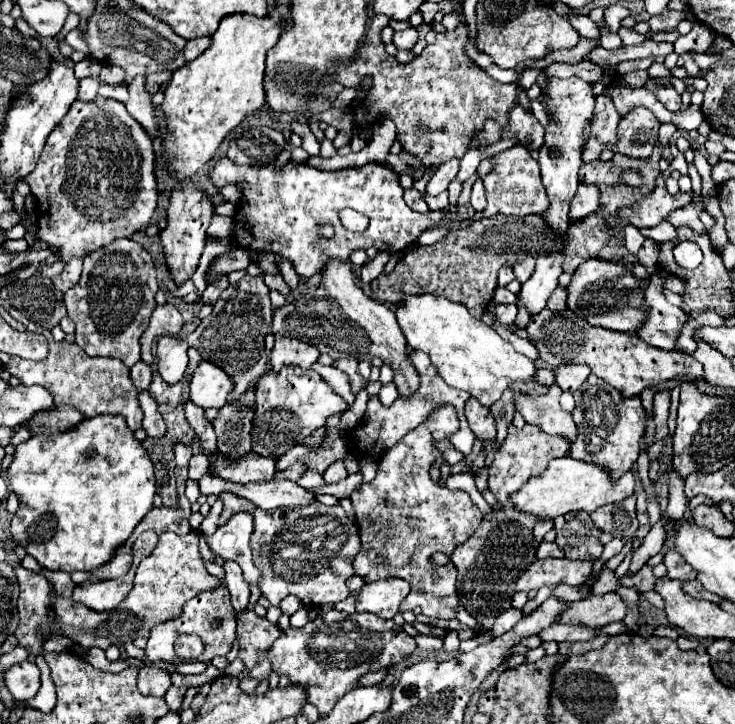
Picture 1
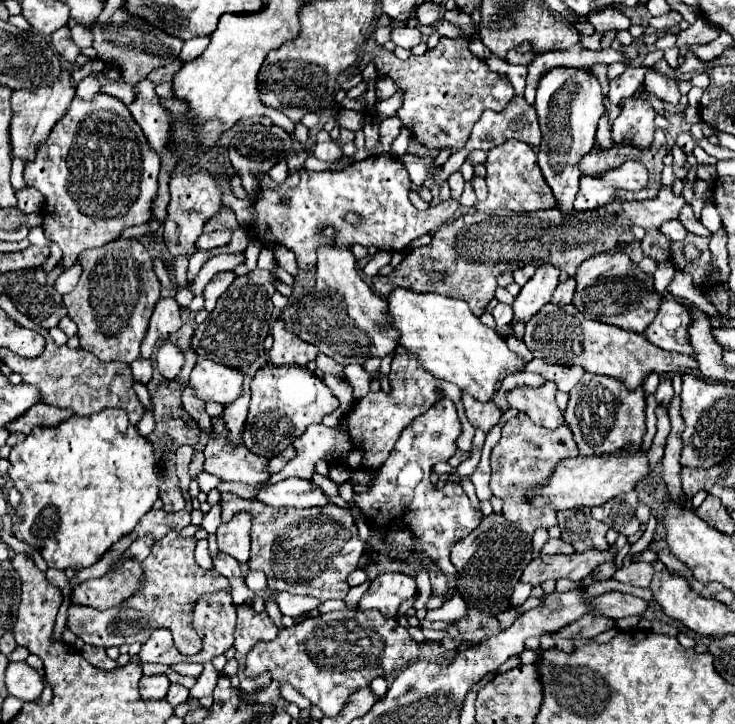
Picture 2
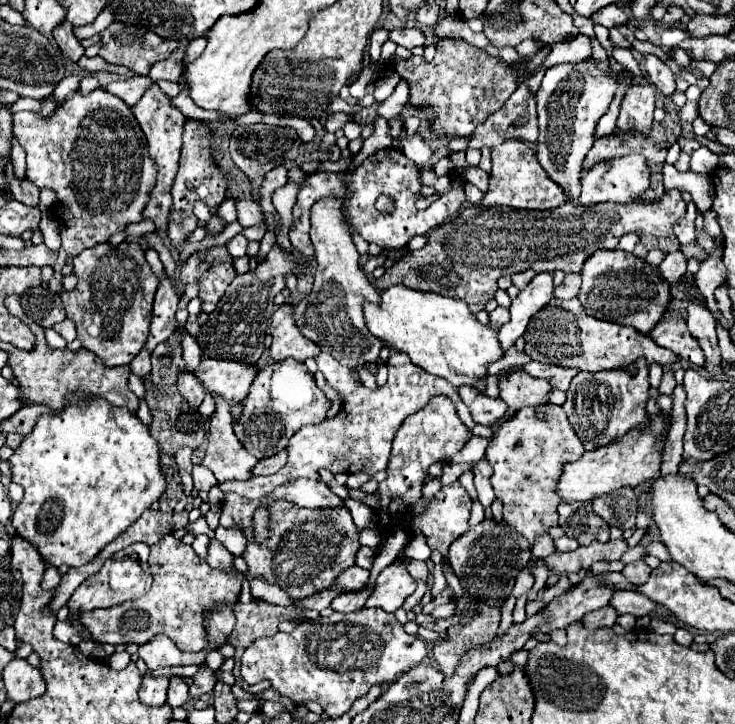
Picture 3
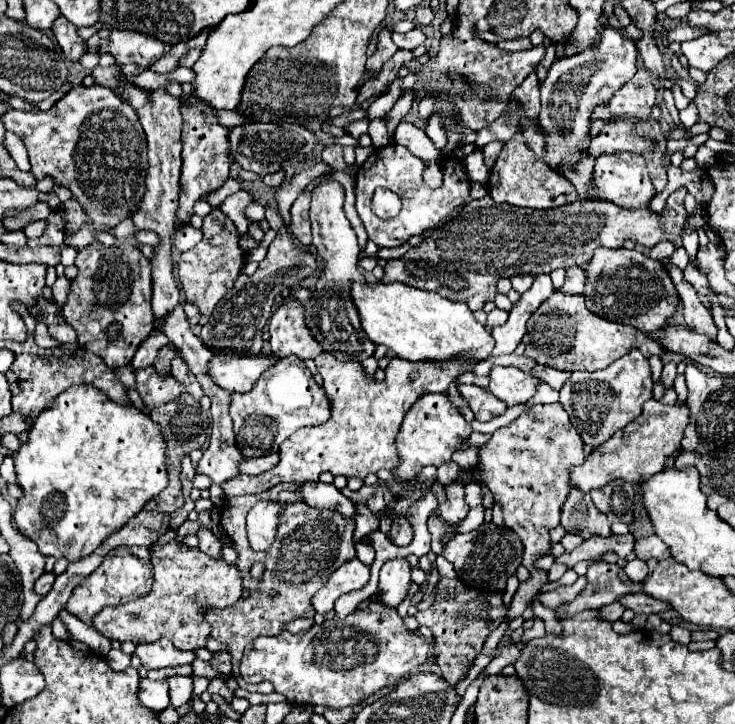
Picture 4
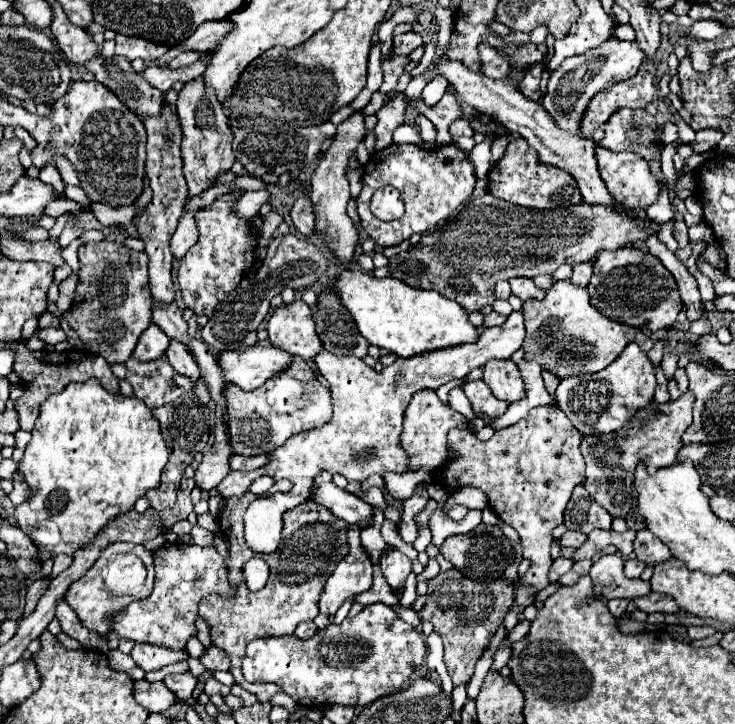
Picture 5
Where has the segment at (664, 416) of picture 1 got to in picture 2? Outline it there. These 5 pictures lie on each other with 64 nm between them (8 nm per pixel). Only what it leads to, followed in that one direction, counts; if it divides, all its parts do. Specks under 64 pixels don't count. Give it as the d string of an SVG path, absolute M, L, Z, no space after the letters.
M662 378L662 382L660 382L660 386L658 386L658 390L656 390L656 394L654 394L654 398L656 398L656 402L668 408L668 406L670 406L670 400L672 400L672 396L674 396L674 390L672 390L672 382L670 382L668 378Z

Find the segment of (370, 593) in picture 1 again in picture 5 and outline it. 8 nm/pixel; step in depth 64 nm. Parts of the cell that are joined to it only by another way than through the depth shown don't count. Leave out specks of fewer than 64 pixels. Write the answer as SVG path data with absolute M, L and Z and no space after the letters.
M392 550L388 556L382 558L380 570L382 570L382 576L386 578L392 594L400 596L404 592L404 582L408 578L408 574L412 572L412 562L400 550Z

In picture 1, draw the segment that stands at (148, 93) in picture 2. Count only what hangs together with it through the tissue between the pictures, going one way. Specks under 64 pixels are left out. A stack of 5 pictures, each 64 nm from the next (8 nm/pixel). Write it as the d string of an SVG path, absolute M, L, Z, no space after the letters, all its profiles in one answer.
M136 76L130 84L128 84L128 92L130 92L130 100L126 102L126 110L130 112L130 116L134 120L138 120L142 124L142 128L146 132L156 132L158 130L158 118L154 114L154 104L152 104L152 96L144 90L144 76Z

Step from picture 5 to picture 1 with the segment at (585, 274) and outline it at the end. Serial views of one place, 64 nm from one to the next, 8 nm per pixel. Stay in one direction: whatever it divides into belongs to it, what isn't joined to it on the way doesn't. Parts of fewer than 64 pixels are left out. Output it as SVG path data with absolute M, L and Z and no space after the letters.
M558 286L558 288L552 292L552 296L548 298L546 308L552 310L552 312L562 312L562 310L566 308L566 306L564 306L564 298L566 298L566 288Z

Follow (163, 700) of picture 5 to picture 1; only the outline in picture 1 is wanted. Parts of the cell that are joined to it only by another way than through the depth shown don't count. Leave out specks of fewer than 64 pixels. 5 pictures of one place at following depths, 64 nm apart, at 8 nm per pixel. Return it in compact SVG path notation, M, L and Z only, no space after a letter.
M142 666L138 672L138 690L144 696L164 696L172 686L170 674L156 666Z

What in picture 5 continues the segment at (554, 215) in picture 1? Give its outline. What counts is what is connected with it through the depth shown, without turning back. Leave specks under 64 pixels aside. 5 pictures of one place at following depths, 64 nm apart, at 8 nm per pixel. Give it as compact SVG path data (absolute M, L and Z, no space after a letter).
M612 36L608 42L592 48L584 54L566 58L550 74L546 94L542 98L542 106L552 116L552 120L556 122L556 126L560 130L566 130L570 134L580 134L580 122L582 122L582 116L584 116L590 100L598 92L610 90L616 82L632 78L642 62L644 62L644 54L640 54L640 48L636 46L636 42L624 42L624 40L618 40L616 36Z

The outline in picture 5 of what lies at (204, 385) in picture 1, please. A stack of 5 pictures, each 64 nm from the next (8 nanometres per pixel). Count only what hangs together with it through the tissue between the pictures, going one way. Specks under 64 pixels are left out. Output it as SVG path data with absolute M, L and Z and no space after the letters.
M256 344L250 348L222 352L216 362L222 370L224 382L242 390L254 390L272 374L280 374L290 364L290 354L276 350L270 344Z

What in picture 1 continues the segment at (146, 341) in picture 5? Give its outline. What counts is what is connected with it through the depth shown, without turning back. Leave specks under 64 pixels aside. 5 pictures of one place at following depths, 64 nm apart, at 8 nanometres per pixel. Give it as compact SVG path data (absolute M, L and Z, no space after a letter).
M140 360L138 364L134 364L130 368L130 378L132 378L132 382L134 382L134 386L136 386L138 392L148 390L148 386L152 382L152 368L146 362Z

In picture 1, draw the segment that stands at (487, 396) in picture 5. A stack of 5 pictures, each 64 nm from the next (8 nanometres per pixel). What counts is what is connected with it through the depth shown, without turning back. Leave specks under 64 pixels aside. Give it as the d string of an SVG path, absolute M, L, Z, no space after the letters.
M474 398L468 400L466 418L468 418L468 424L470 424L474 436L480 442L494 442L496 440L496 422L494 422L490 410L486 406L482 406L480 402L476 402Z

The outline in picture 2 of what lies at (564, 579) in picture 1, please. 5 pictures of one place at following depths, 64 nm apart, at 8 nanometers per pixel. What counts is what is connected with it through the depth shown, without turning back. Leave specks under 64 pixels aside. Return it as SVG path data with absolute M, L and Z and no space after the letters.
M588 550L584 554L570 554L570 556L540 556L534 558L524 574L520 576L522 582L528 582L532 586L538 586L546 580L560 580L560 578L570 578L574 582L580 582L586 578L596 566L602 562L614 560L616 554L610 550L598 552L598 550Z

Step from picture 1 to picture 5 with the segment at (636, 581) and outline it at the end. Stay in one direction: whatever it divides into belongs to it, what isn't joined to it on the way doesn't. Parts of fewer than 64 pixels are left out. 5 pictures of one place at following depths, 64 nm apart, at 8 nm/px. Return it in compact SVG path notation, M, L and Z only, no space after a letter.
M630 558L630 560L626 560L626 564L624 564L624 574L626 574L628 578L640 578L640 574L644 572L644 568L646 568L644 562L640 562L640 560L636 560L636 558Z

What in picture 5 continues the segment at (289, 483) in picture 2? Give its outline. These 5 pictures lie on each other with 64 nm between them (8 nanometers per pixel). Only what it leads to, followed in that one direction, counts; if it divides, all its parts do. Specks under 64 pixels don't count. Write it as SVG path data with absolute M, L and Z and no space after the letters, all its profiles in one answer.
M334 482L328 484L320 484L320 486L312 486L310 488L310 500L316 502L318 506L326 506L332 514L336 514L338 518L350 522L350 524L358 524L362 520L368 520L372 516L372 506L362 502L360 498L356 498L354 494L336 488Z

